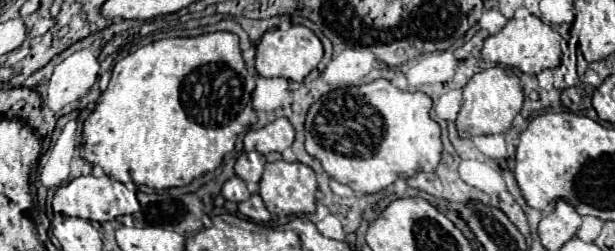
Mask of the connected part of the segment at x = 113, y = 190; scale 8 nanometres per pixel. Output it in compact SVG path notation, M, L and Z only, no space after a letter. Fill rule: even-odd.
M86 175L86 177L78 177L72 179L70 183L58 187L52 207L56 213L64 213L68 217L80 217L80 219L88 219L88 221L110 221L118 215L132 215L140 209L140 203L136 199L136 193L126 189L126 185L112 181L110 177L102 175L102 177L94 177L94 175Z

